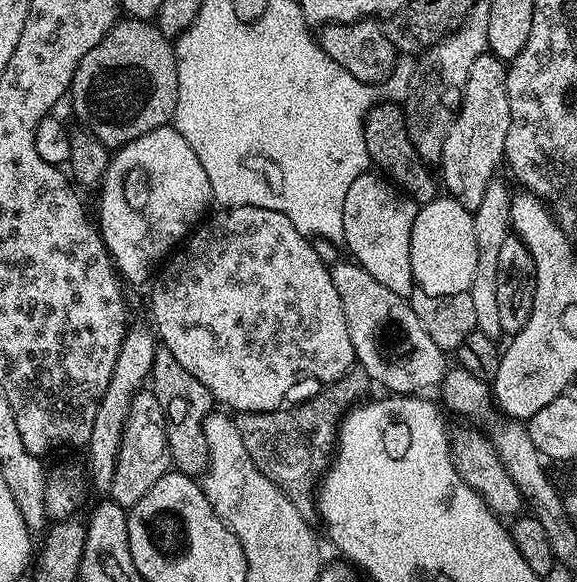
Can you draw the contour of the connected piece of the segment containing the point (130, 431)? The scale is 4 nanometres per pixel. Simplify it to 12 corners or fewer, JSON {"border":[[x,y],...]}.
{"border":[[160,400],[128,408],[109,501],[134,506],[171,466]]}

